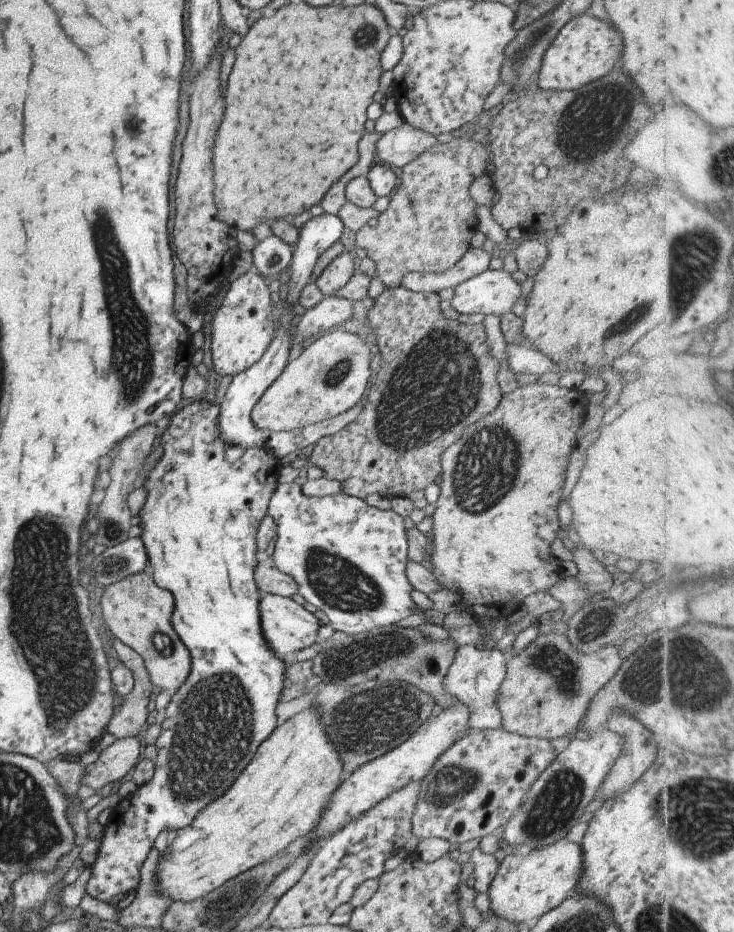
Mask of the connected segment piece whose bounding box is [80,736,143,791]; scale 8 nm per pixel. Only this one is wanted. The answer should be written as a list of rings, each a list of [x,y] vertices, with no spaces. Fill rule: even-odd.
[[[138,736],[115,739],[98,753],[97,759],[84,767],[80,784],[99,791],[105,784],[121,780],[142,754],[143,746]]]

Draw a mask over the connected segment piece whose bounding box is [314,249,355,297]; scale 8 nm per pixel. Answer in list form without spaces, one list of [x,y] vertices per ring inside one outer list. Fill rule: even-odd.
[[[348,249],[339,253],[314,280],[319,292],[324,296],[331,296],[339,290],[354,273],[353,257]]]

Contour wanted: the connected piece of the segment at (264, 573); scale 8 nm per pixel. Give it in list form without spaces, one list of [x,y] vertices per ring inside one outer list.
[[[271,555],[259,560],[254,570],[254,581],[261,594],[274,594],[289,597],[297,592],[297,583],[281,572],[274,563]]]

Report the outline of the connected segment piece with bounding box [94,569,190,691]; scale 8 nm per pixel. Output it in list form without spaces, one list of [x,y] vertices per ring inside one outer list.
[[[148,569],[107,585],[94,605],[108,632],[142,658],[151,684],[162,690],[176,691],[189,674],[190,654],[170,623],[173,607],[172,594],[153,582]]]

